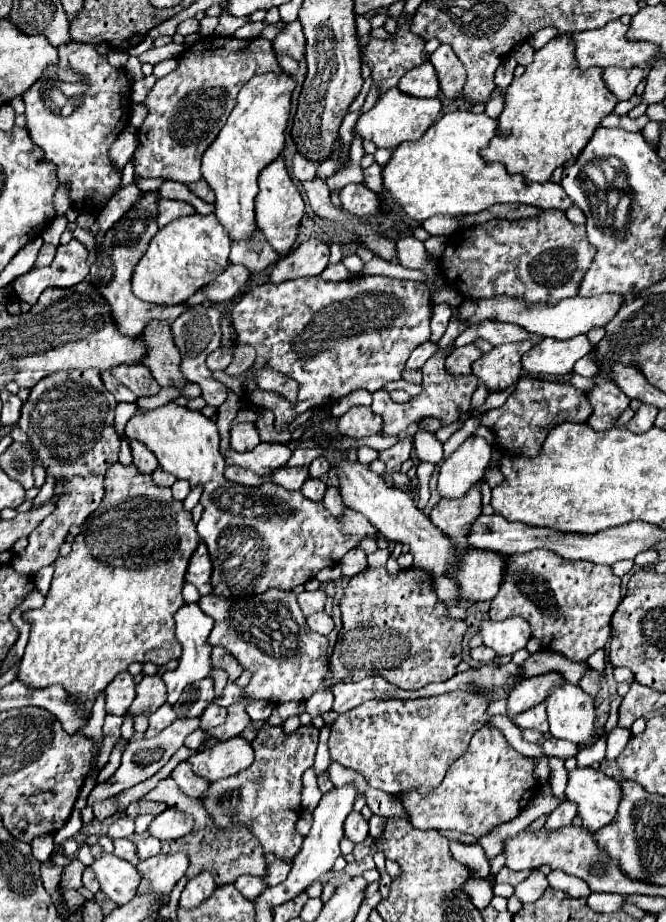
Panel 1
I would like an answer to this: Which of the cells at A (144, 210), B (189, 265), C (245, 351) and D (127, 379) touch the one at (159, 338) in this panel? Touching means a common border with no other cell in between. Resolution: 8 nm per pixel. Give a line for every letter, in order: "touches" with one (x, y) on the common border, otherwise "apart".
A: touches (145, 326)
B: apart
C: apart
D: touches (151, 374)

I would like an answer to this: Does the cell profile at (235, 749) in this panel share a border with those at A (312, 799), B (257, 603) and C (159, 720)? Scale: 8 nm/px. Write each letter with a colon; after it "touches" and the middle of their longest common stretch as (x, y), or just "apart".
A: apart
B: touches (229, 738)
C: apart

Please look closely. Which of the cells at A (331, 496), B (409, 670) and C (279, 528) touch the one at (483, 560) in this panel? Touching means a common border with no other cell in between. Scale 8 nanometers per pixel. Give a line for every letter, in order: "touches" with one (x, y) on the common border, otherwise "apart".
A: touches (341, 496)
B: touches (424, 570)
C: touches (364, 517)

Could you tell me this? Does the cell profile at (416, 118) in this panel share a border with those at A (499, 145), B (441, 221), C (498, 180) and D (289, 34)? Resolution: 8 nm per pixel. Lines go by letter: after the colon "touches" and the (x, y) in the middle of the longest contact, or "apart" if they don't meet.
A: apart
B: apart
C: touches (421, 136)
D: apart

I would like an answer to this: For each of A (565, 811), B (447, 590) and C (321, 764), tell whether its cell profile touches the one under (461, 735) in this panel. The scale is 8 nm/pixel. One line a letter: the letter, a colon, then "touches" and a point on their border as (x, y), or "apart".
A: apart
B: apart
C: touches (327, 743)

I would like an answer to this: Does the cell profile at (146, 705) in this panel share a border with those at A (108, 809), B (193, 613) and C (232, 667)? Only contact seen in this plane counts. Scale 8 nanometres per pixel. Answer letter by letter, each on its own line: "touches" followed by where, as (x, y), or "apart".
A: apart
B: touches (165, 687)
C: apart

